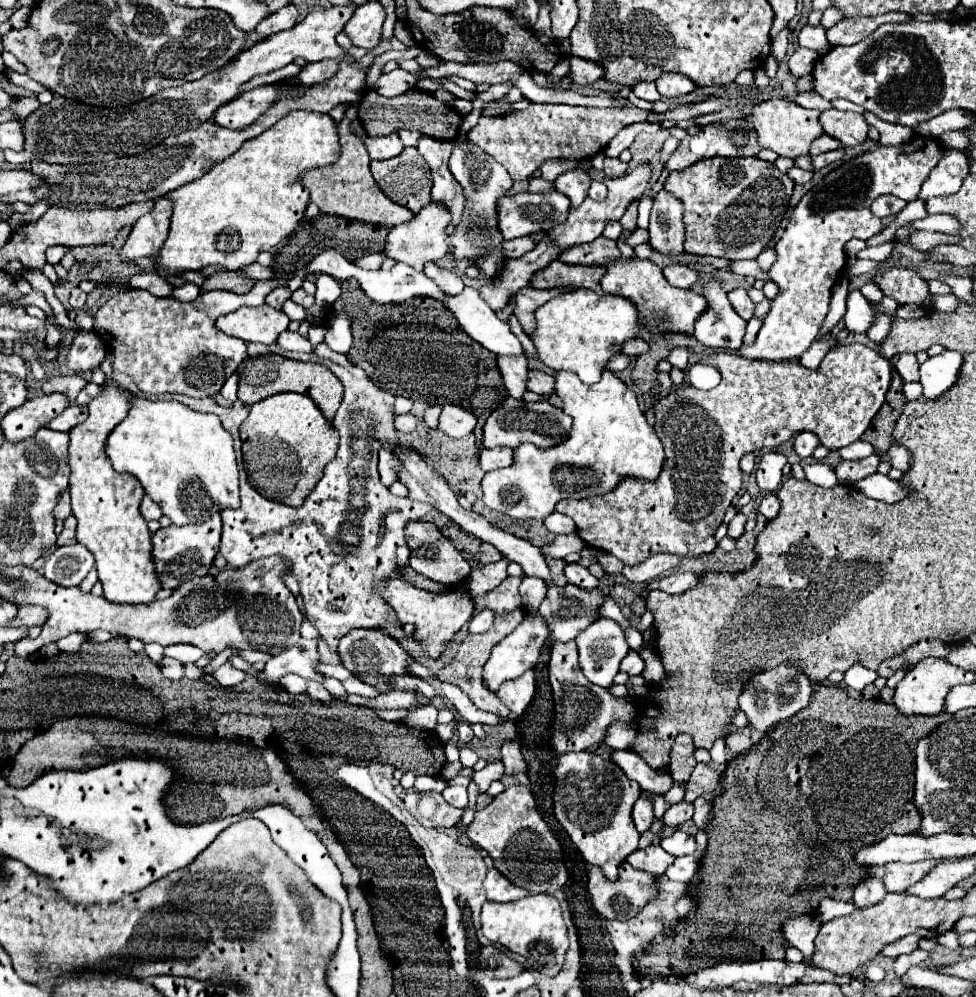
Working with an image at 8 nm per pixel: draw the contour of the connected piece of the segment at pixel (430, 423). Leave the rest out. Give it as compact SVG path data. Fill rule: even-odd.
M439 405L427 407L423 421L425 421L425 425L427 425L429 429L437 429L437 425L439 425L439 413L441 413L441 407L439 407Z

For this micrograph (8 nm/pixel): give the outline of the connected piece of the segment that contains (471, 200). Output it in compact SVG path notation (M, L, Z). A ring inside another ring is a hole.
M459 131L459 137L453 139L449 171L453 173L453 177L459 181L459 185L463 187L463 191L467 195L467 207L465 207L463 219L457 225L457 231L449 239L453 245L451 251L455 255L455 259L475 261L487 277L495 277L501 263L505 261L503 249L501 249L503 237L497 229L495 205L497 205L497 199L511 189L513 179L509 177L509 173L505 173L505 169L497 161L493 161L493 157L489 157L489 153L479 149L479 145L473 145L467 139L465 131Z

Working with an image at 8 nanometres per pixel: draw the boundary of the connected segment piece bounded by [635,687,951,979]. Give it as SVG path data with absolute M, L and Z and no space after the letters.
M827 687L827 697L825 697L825 707L823 703L817 701L819 693L813 695L811 705L805 709L805 713L813 713L809 717L801 717L801 713L797 713L793 719L789 719L787 723L781 723L777 727L773 727L769 733L765 733L765 737L759 739L759 743L749 751L743 753L741 757L735 757L727 763L727 769L721 775L721 785L723 785L723 793L717 795L713 809L711 809L711 829L707 831L709 835L709 843L707 843L707 853L701 859L701 869L699 869L699 885L693 889L693 893L699 897L699 911L695 913L693 919L689 921L679 921L679 925L675 927L673 935L667 935L667 939L663 943L653 943L649 951L645 951L641 957L637 957L635 961L635 969L641 975L649 975L653 979L657 977L667 977L667 975L691 975L697 969L703 967L713 967L721 961L727 959L735 959L735 961L749 961L749 959L783 959L785 957L785 937L781 931L781 923L789 917L789 915L801 915L801 913L811 913L813 909L817 909L819 901L825 897L831 899L839 899L839 901L851 901L851 893L853 887L867 877L867 867L859 867L853 861L853 853L861 847L861 845L869 845L875 841L881 841L883 837L891 835L891 833L917 833L919 823L921 823L921 815L913 805L913 785L915 785L915 745L919 741L919 737L929 735L939 723L951 719L949 713L939 713L939 715L915 715L915 717L903 717L895 705L887 705L885 701L881 701L879 697L875 699L851 699L845 691L837 691L833 687Z

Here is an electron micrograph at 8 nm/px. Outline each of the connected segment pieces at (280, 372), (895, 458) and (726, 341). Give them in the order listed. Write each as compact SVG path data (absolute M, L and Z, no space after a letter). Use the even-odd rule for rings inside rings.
M259 355L251 357L247 363L239 365L239 401L245 405L253 405L269 395L277 395L283 391L295 391L305 393L315 401L315 405L321 409L321 413L331 421L341 405L343 399L343 385L341 381L323 365L319 363L303 363L303 361L291 361L281 355Z
M893 445L893 447L891 447L887 453L883 453L883 455L889 455L891 467L897 467L899 471L907 471L909 465L911 465L911 453L909 453L905 447L901 447L901 445Z
M709 279L703 283L703 297L707 299L707 309L695 321L695 339L713 349L737 351L743 343L745 321L735 313L727 299L723 281Z

